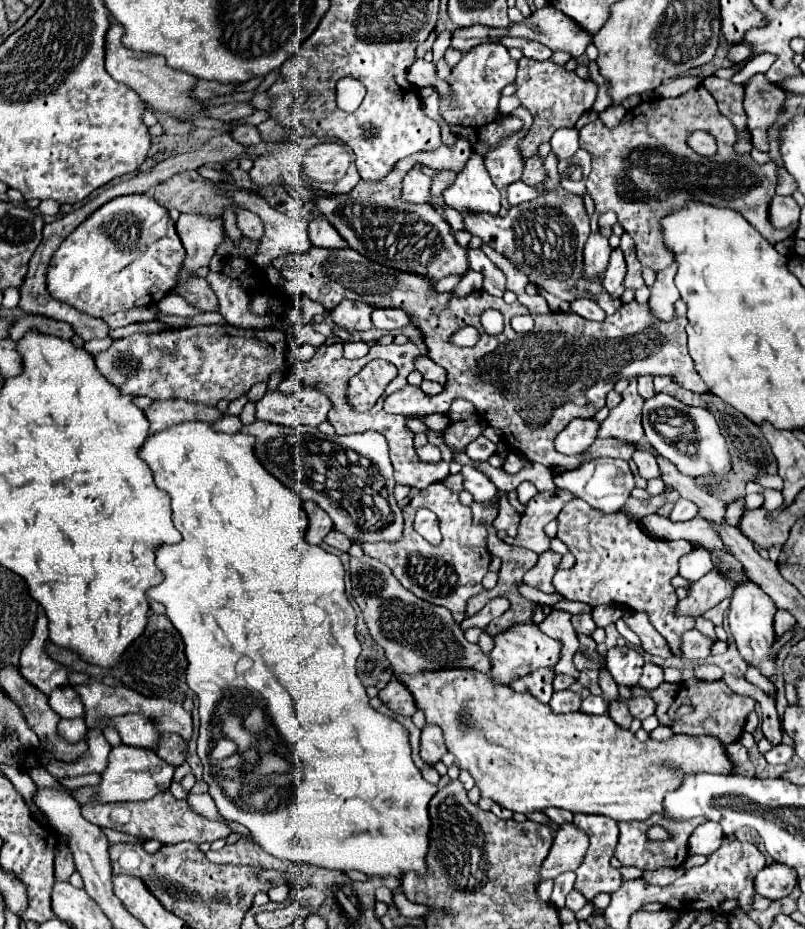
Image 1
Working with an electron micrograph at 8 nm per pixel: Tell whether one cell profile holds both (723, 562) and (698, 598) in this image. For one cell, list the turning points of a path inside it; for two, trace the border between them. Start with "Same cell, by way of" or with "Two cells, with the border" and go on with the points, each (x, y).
Two cells, with the border (713, 569), (715, 569), (715, 571), (720, 572), (722, 576), (725, 576), (734, 587)

